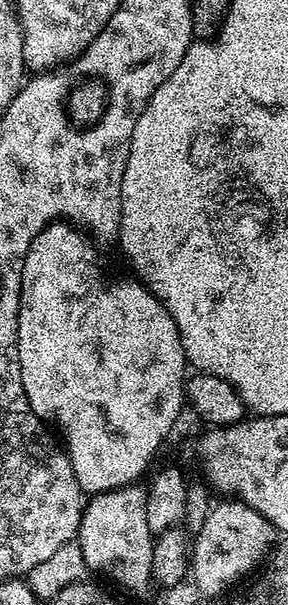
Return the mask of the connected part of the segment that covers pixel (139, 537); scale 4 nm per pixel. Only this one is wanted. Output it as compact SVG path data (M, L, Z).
M141 484L126 485L111 493L95 493L85 502L78 528L76 542L83 552L87 570L103 573L110 581L123 585L126 589L146 589L152 585L152 551L154 541L148 531L146 518L146 489Z

